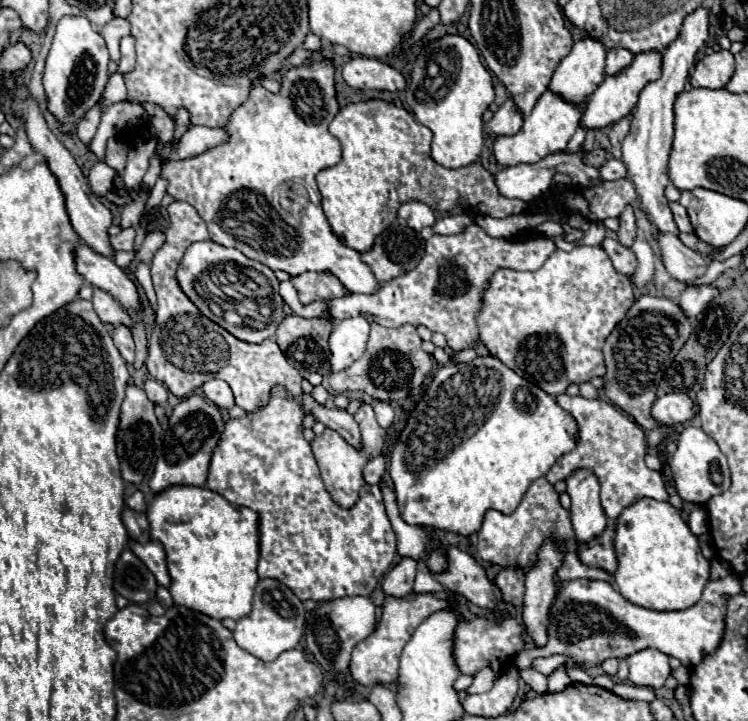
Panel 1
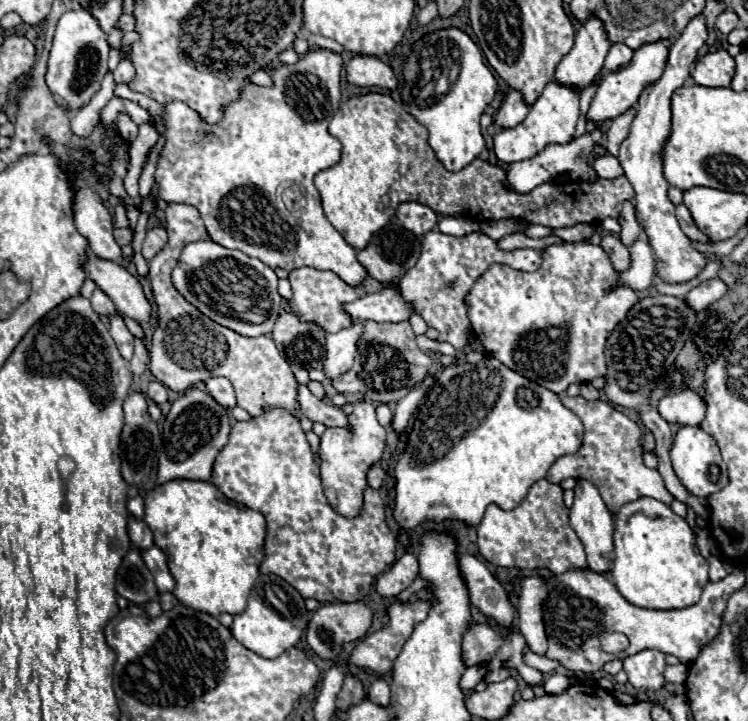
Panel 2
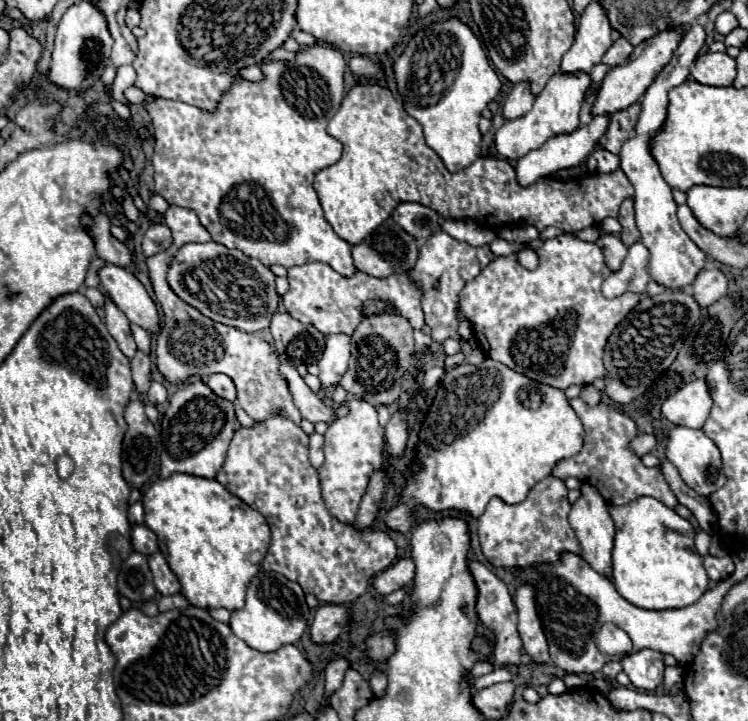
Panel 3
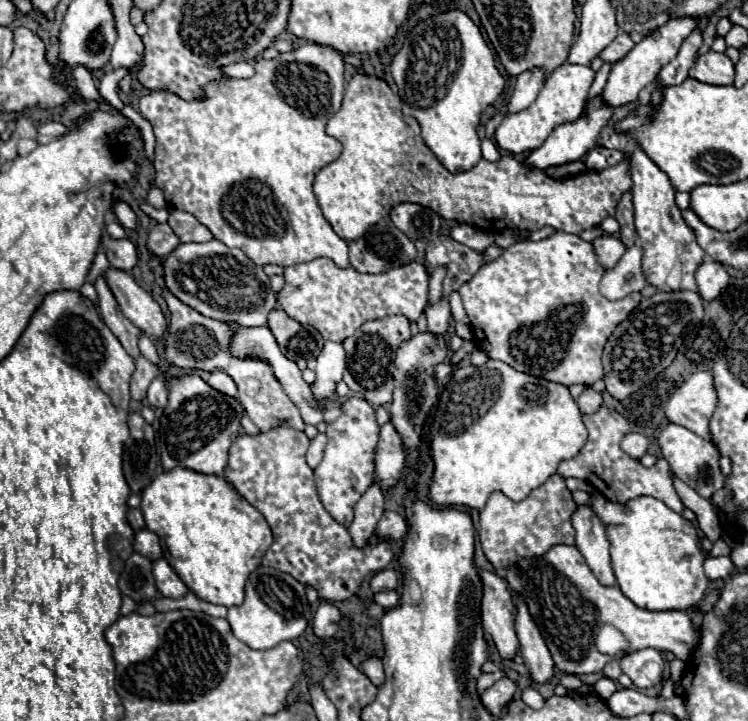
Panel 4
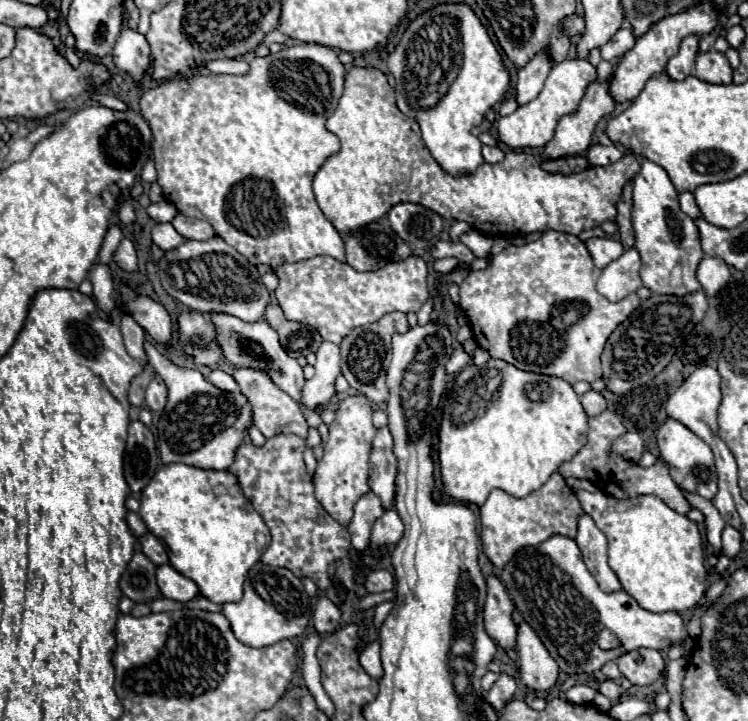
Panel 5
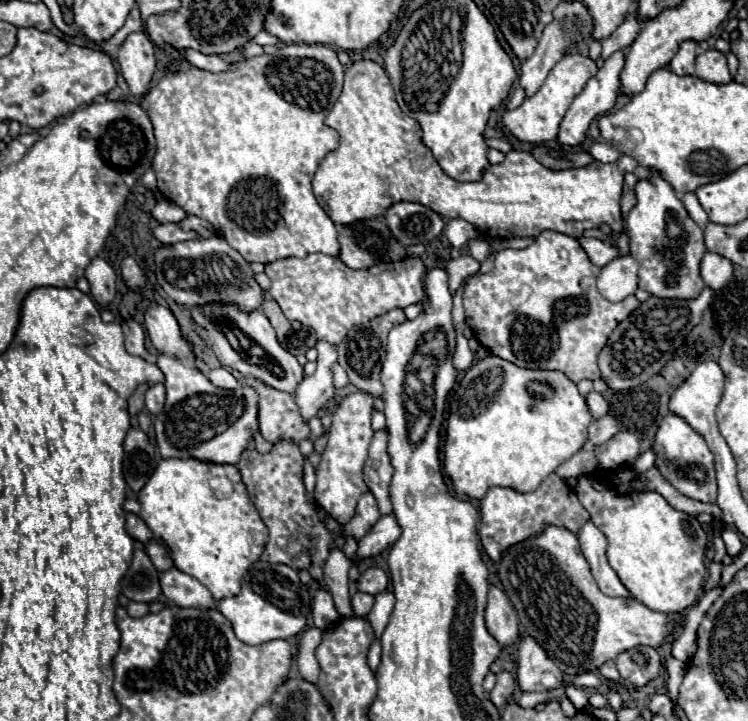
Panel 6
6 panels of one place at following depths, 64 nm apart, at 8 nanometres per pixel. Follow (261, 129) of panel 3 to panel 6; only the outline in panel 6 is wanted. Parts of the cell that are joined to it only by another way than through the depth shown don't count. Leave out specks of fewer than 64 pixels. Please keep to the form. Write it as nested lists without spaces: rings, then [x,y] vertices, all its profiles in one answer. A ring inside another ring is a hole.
[[[286,44],[280,46],[276,54],[262,54],[238,64],[232,64],[228,72],[206,72],[198,68],[190,70],[180,70],[180,72],[168,72],[164,74],[154,88],[150,88],[148,94],[142,96],[142,110],[148,114],[152,126],[154,126],[154,136],[156,136],[156,154],[152,160],[152,168],[158,178],[158,190],[174,204],[184,208],[188,216],[198,216],[206,222],[210,222],[216,230],[218,236],[222,236],[234,250],[238,250],[244,260],[248,262],[262,262],[270,264],[282,258],[306,258],[308,254],[322,252],[330,256],[340,254],[340,242],[338,242],[338,232],[332,220],[326,216],[326,212],[320,208],[312,194],[312,178],[324,160],[324,156],[332,150],[338,148],[340,136],[336,130],[328,128],[324,124],[324,118],[330,114],[332,106],[336,104],[340,92],[342,92],[342,78],[344,78],[344,66],[340,64],[334,48],[324,46],[324,44]]]

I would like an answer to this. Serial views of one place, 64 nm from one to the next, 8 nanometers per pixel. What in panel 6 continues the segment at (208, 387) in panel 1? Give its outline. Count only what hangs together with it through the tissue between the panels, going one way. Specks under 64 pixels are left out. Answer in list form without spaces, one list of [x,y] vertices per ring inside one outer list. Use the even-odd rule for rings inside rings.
[[[216,368],[216,370],[210,370],[208,374],[210,382],[218,388],[226,388],[226,390],[236,390],[238,388],[238,380],[226,370],[226,368]]]

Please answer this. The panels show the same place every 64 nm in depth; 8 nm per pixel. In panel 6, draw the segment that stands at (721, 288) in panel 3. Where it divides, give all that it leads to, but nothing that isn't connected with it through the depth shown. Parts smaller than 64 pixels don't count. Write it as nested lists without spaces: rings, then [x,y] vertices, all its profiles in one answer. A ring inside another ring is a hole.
[[[706,252],[700,264],[700,276],[712,290],[720,290],[732,278],[732,262],[720,254]]]

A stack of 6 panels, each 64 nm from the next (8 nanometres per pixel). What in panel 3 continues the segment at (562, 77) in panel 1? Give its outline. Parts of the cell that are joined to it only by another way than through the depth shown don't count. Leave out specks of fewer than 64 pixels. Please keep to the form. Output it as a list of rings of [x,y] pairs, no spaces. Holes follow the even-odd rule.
[[[592,2],[580,16],[576,42],[564,54],[560,72],[562,74],[574,74],[574,72],[590,74],[592,68],[602,62],[602,56],[612,46],[612,42],[614,42],[614,32],[608,24],[608,18],[604,16],[604,10],[600,8],[600,4]]]

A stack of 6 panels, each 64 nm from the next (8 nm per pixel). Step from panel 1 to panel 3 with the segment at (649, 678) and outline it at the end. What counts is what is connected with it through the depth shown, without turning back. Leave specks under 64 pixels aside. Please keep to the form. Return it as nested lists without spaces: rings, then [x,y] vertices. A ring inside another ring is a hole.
[[[640,650],[622,658],[622,668],[638,690],[654,692],[662,684],[664,660],[656,650]]]

